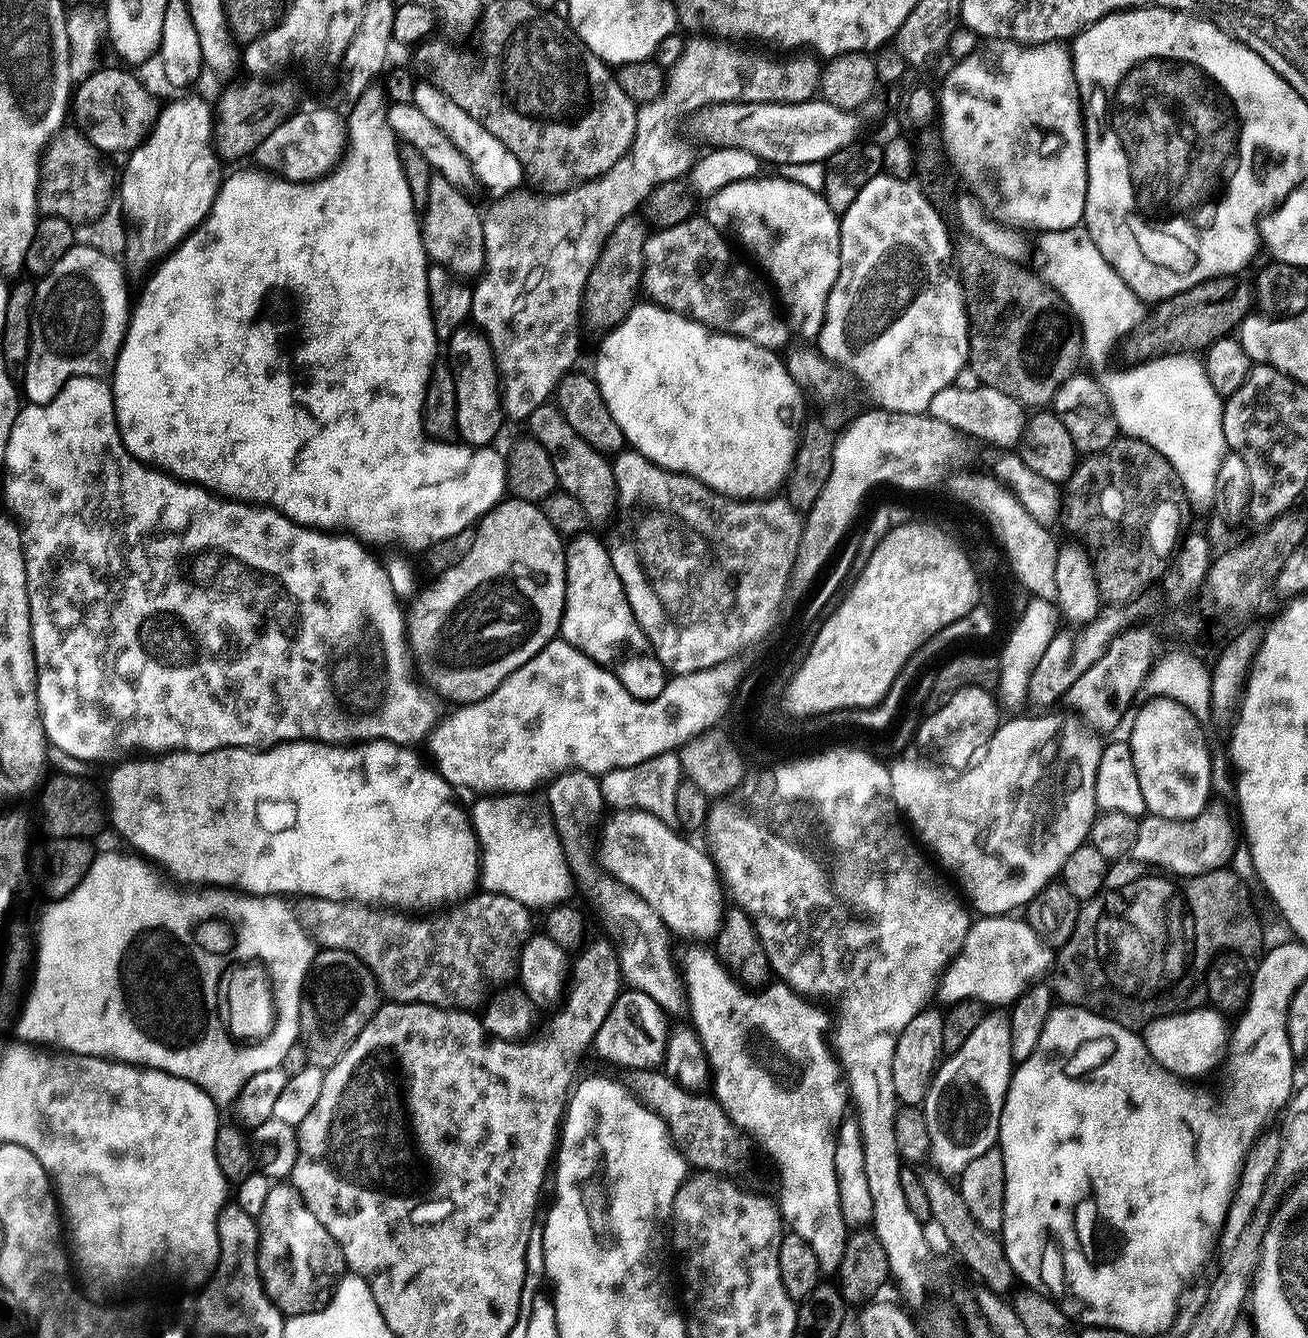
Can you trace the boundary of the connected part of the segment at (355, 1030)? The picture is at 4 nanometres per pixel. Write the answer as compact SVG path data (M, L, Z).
M320 948L312 957L312 964L308 967L306 978L299 985L299 999L308 1000L307 1006L300 1010L300 1038L299 1043L304 1044L304 1056L313 1068L329 1069L342 1058L344 1051L352 1045L354 1038L370 1022L370 1018L382 1003L382 993L376 984L376 979L370 974L365 964L360 963L358 957L346 950L334 950L333 948Z

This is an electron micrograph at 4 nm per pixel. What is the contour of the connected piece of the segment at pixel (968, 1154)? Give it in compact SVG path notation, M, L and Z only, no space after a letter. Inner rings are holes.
M992 1010L978 1022L974 1034L962 1042L962 1050L951 1053L936 1069L932 1084L922 1105L924 1117L930 1130L932 1152L944 1151L937 1160L935 1167L945 1174L958 1174L972 1162L978 1154L995 1147L1000 1139L1000 1115L1004 1109L1004 1099L1008 1093L1008 1083L1012 1081L1014 1061L1012 1059L1012 1021L1000 1010Z

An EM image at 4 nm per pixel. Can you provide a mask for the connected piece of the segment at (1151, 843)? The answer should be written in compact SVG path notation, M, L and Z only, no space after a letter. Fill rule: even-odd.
M1209 803L1207 807L1189 820L1168 820L1165 816L1145 815L1139 821L1138 838L1131 855L1144 864L1161 864L1176 876L1197 876L1215 868L1223 868L1231 861L1237 847L1238 828L1228 812L1220 804Z

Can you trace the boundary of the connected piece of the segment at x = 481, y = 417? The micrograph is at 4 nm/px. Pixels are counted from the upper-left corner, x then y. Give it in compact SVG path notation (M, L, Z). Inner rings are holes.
M479 327L459 328L446 341L447 363L452 365L454 386L458 390L458 430L459 439L472 448L483 448L493 443L492 439L506 424L502 407L502 379L496 352L491 341Z

